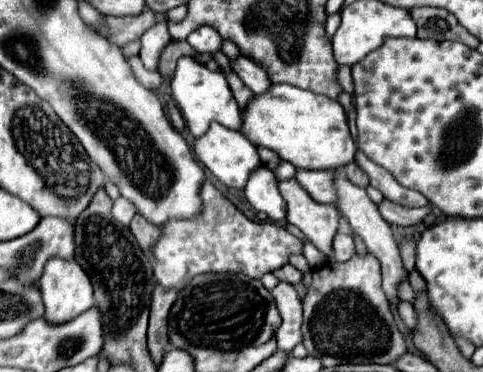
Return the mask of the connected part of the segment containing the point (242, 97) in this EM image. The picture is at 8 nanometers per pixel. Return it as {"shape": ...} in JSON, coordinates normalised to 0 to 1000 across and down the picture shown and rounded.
{"shape":[[[455,183],[455,194],[468,204],[472,231],[476,231],[476,242],[480,242],[480,253],[484,253],[484,263],[489,263],[497,296],[505,296],[509,280],[513,280],[513,269],[518,269],[526,253],[522,253],[518,237],[489,204],[489,194],[480,194],[480,188],[464,188],[464,183]]]}

